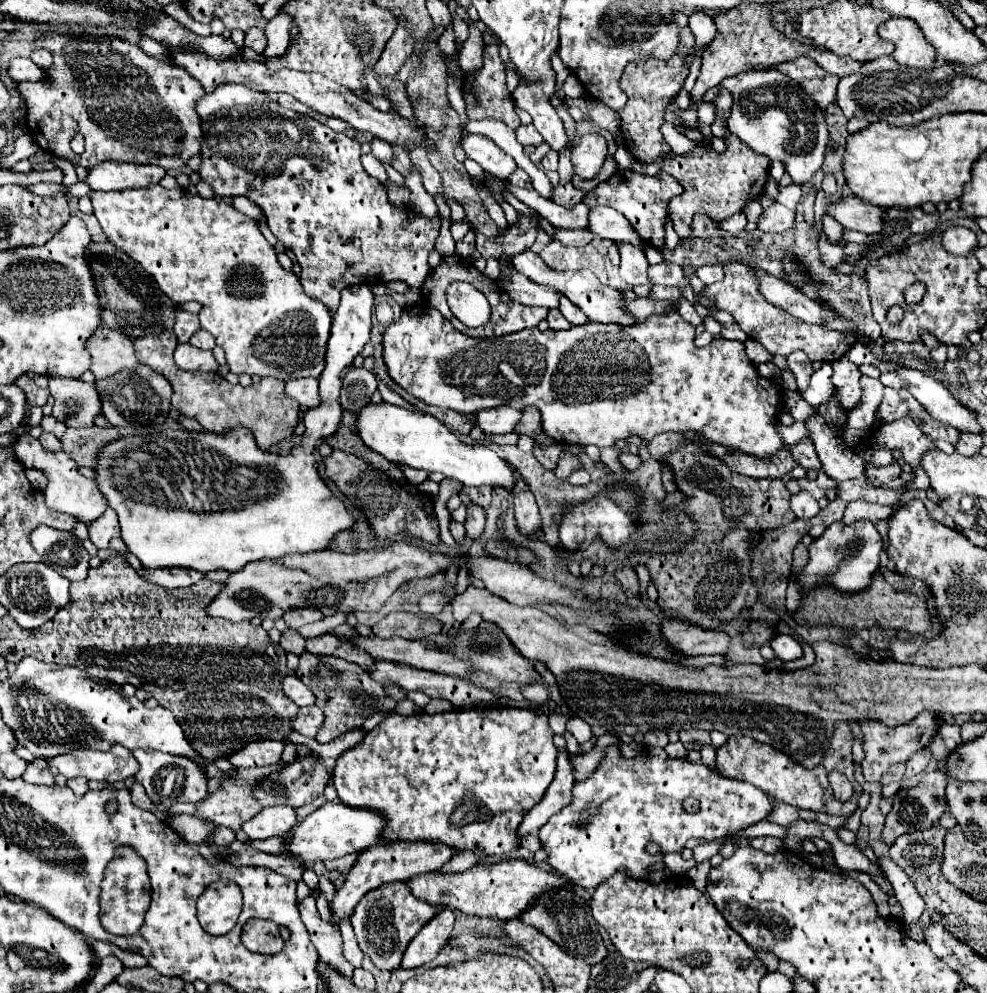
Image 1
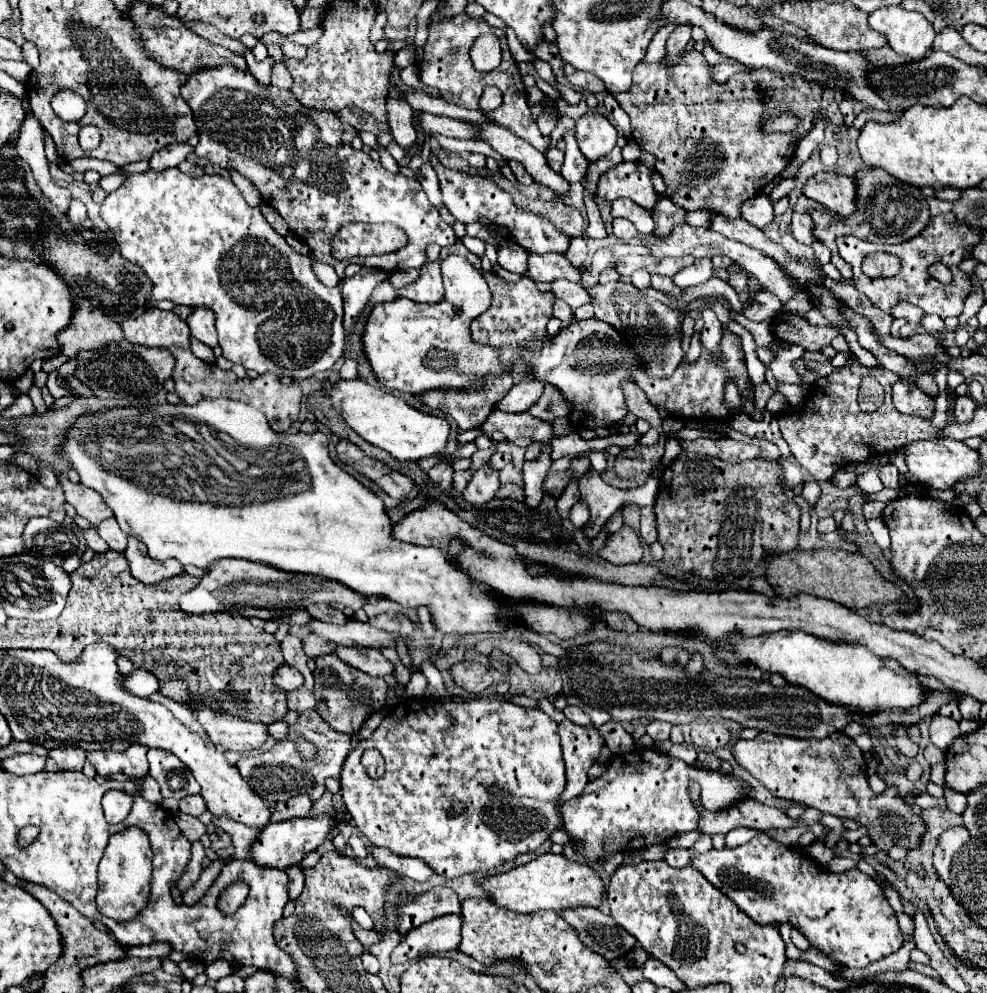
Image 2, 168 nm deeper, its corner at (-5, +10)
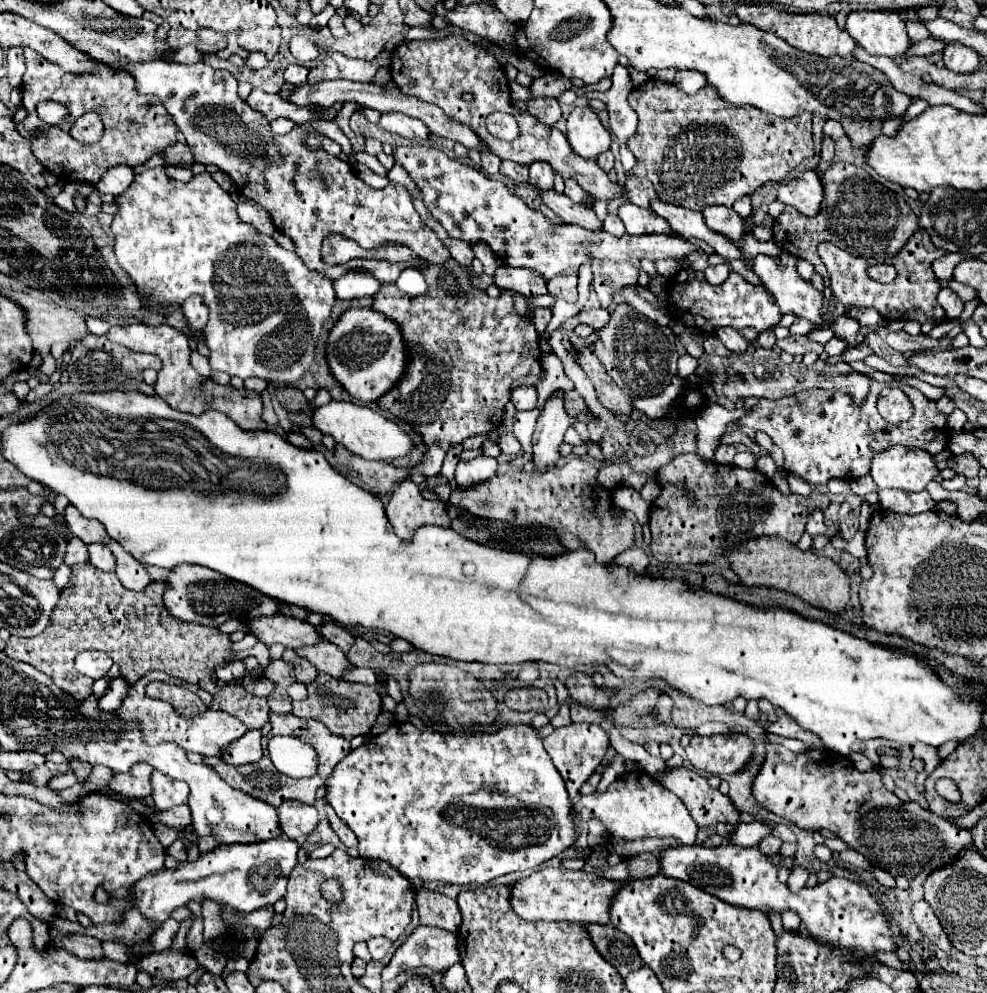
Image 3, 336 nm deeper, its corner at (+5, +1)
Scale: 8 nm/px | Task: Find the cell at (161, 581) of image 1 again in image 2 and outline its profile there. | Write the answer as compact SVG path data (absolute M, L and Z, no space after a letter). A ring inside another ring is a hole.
M128 538L128 550L124 552L124 556L130 562L132 576L144 584L158 584L160 580L166 580L184 572L178 560L166 560L166 562L152 560L146 548L136 538Z

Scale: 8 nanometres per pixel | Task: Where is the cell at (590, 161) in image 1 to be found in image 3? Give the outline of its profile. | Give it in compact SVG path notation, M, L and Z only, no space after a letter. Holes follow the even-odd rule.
M574 107L568 115L566 137L576 155L596 159L610 149L610 133L602 127L600 119L590 107Z

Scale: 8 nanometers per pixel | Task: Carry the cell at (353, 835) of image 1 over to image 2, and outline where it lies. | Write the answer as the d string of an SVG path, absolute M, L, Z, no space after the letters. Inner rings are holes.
M318 816L318 818L296 818L296 820L284 820L278 824L268 824L266 828L260 830L256 840L252 842L252 848L248 852L248 858L258 864L260 868L280 868L286 870L294 864L300 864L302 858L316 850L332 830L334 822L328 816Z

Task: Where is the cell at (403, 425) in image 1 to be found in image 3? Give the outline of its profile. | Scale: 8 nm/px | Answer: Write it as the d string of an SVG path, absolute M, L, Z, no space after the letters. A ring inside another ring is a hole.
M332 401L328 405L322 405L314 411L312 423L322 433L328 433L336 439L336 443L342 443L346 449L350 449L354 455L360 455L364 459L372 461L392 461L404 455L410 455L416 445L408 431L404 431L398 423L386 419L384 415L376 413L370 407L356 405L350 401Z

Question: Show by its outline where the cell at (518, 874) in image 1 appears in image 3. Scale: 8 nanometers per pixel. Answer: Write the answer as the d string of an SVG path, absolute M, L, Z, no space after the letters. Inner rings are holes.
M546 867L526 879L510 885L510 907L526 921L572 921L572 923L608 923L608 905L620 883L596 877L586 871L568 871L564 867Z

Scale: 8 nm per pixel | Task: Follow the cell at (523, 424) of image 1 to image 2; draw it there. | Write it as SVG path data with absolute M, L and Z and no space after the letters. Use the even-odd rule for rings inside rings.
M546 384L544 394L540 396L540 400L528 412L536 418L552 422L558 416L568 416L570 404L568 404L568 400L564 400L564 396L560 396L560 390L556 386Z

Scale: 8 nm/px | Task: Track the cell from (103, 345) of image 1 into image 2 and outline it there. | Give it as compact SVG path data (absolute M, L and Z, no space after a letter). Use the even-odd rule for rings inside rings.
M74 300L74 314L64 328L58 332L58 344L68 358L74 358L78 350L94 350L102 348L114 340L122 340L122 328L106 318L98 308L94 308L88 300Z

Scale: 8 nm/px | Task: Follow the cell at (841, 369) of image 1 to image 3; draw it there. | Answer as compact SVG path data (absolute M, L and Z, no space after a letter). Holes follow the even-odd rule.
M873 381L864 409L854 409L850 397L844 393L824 389L810 389L776 401L760 399L752 407L752 413L742 419L742 425L754 431L764 431L774 445L784 451L784 469L816 487L824 487L832 477L856 479L866 475L872 457L894 445L918 447L932 455L944 451L948 441L946 415L936 409L936 403L904 383L902 389L914 403L914 415L908 423L886 425L876 409L876 397L882 387L882 383Z

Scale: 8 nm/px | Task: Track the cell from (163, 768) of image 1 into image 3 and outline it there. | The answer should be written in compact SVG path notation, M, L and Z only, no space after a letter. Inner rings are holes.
M158 769L152 771L150 785L152 785L152 799L154 799L158 811L168 811L170 807L182 805L188 799L186 783L172 779L172 777L160 773Z

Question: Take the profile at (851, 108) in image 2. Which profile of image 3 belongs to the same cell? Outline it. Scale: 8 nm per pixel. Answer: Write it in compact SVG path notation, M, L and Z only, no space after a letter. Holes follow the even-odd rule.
M828 119L828 121L826 121L826 125L824 125L824 135L832 137L832 139L836 141L836 139L844 137L844 129L842 129L842 125L840 125L838 121L834 121L834 119Z

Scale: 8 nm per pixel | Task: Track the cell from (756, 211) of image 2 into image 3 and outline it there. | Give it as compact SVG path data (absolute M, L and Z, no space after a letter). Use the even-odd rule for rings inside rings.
M706 207L704 211L706 225L732 241L744 237L744 219L732 207Z

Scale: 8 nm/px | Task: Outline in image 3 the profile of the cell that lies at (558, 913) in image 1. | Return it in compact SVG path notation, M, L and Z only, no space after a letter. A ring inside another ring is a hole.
M584 925L584 929L588 931L590 941L594 943L596 951L622 977L626 977L628 973L642 967L642 959L638 957L638 951L634 949L634 943L622 931L610 927L610 925Z

